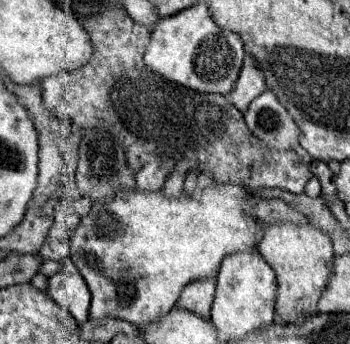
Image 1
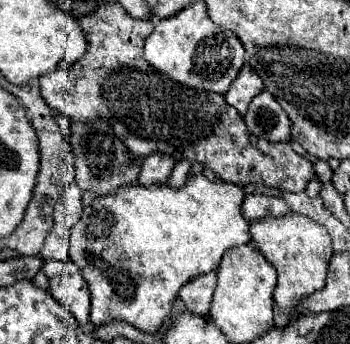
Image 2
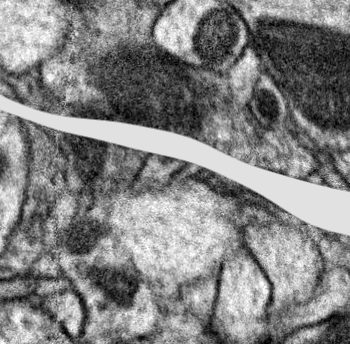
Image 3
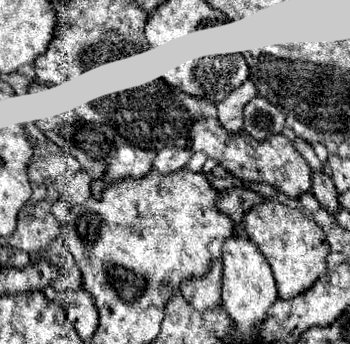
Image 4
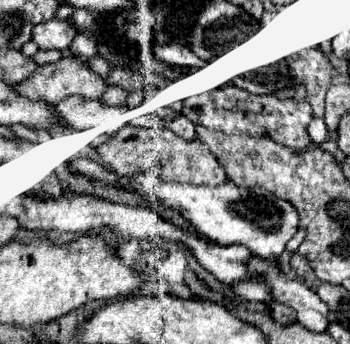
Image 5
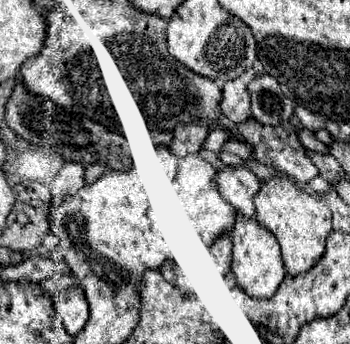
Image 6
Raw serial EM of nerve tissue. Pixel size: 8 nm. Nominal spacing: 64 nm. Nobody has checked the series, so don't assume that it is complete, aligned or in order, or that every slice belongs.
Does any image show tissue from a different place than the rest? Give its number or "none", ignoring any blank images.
5

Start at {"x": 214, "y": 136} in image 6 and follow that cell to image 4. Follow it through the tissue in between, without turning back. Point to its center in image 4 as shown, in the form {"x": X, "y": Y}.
{"x": 196, "y": 163}

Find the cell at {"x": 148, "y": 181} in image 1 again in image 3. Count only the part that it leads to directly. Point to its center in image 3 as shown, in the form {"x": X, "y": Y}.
{"x": 158, "y": 171}

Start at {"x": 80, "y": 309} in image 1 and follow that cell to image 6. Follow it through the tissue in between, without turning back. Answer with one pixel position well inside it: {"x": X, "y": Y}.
{"x": 72, "y": 306}

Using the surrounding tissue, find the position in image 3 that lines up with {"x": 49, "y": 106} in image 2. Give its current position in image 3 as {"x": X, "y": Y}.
{"x": 48, "y": 97}

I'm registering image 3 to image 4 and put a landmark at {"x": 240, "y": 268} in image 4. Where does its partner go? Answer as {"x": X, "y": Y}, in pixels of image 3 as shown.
{"x": 237, "y": 271}

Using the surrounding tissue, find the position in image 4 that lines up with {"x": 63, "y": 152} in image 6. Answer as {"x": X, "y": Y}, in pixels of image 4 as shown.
{"x": 81, "y": 153}

